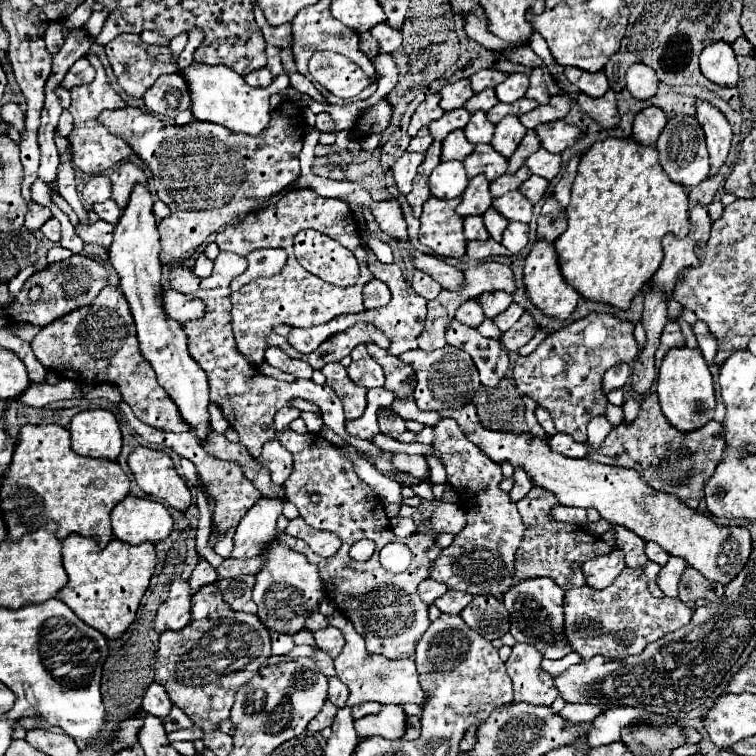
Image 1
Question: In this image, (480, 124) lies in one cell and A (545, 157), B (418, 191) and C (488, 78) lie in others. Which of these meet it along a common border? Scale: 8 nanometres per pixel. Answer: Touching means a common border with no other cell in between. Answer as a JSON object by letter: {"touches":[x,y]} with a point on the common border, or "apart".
{"A":"apart","B":"apart","C":"apart"}

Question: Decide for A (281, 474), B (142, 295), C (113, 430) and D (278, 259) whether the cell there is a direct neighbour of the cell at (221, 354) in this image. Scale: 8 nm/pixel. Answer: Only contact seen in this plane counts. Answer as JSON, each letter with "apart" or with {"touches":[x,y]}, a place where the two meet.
{"A":{"touches":[265,444]},"B":{"touches":[197,363]},"C":"apart","D":{"touches":[238,275]}}

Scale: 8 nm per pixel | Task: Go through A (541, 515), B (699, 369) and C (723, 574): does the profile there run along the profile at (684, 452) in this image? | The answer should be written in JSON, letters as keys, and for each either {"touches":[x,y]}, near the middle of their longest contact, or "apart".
{"A":"apart","B":{"touches":[672,425]},"C":{"touches":[644,481]}}

